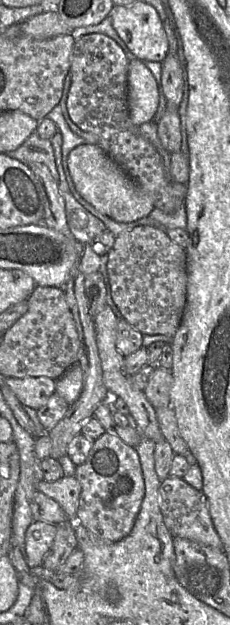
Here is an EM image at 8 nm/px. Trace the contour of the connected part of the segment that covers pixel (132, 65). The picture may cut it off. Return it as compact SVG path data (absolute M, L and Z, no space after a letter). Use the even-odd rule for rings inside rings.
M137 58L130 60L127 74L129 117L141 126L150 122L159 106L159 87L149 68Z

